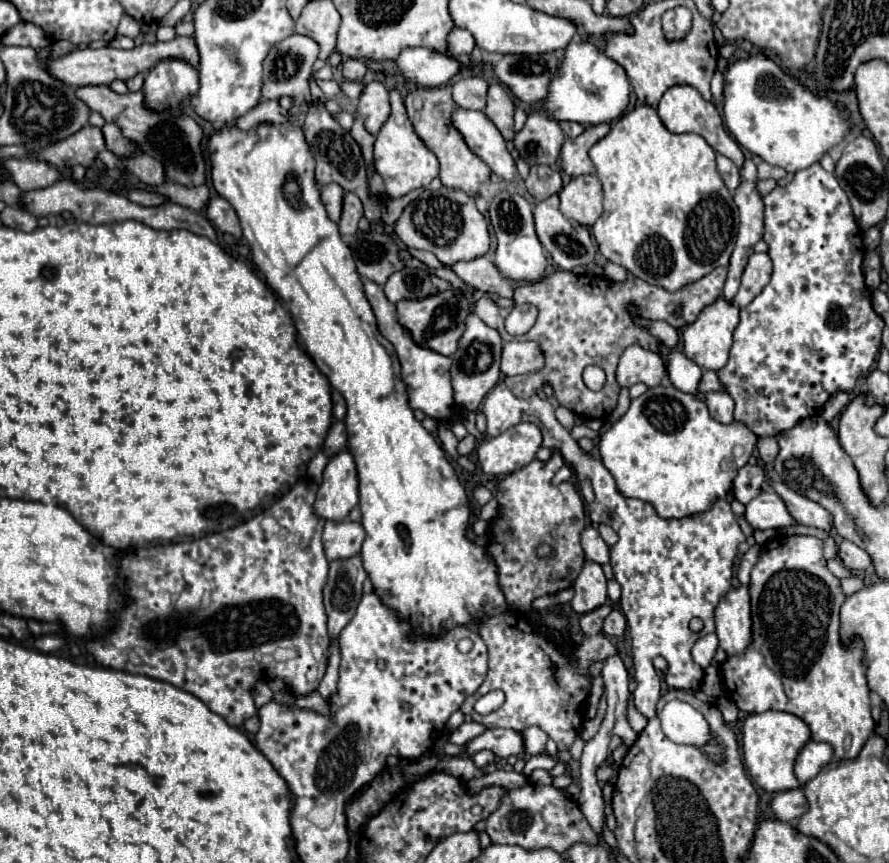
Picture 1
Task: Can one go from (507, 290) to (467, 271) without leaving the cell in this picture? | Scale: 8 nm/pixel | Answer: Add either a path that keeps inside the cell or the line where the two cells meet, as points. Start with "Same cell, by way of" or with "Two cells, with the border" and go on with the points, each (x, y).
Same cell, by way of (489, 272)

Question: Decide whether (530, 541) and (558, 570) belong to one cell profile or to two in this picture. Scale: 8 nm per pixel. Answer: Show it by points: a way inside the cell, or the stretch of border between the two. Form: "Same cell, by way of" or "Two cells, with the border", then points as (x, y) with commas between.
Same cell, by way of (537, 564)

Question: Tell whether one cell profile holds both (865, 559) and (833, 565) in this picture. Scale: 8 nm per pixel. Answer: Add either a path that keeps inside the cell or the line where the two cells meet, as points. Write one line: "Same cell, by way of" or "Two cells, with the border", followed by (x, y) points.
Two cells, with the border (838, 557), (841, 559), (841, 562), (847, 568), (849, 568), (849, 570), (852, 570), (854, 573), (858, 575)

